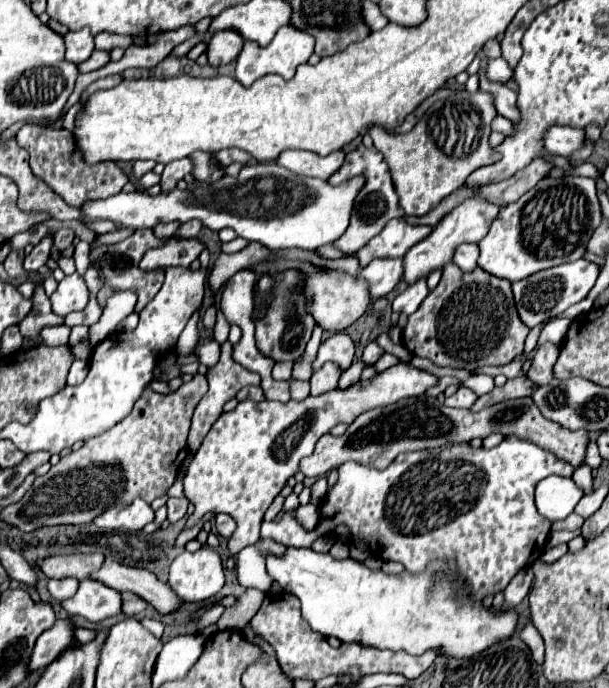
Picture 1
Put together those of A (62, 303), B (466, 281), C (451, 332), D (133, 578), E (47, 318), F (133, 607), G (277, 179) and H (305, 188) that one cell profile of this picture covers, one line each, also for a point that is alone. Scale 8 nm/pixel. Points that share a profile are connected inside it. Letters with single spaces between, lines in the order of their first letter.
A
B C
D
E
F
G H

